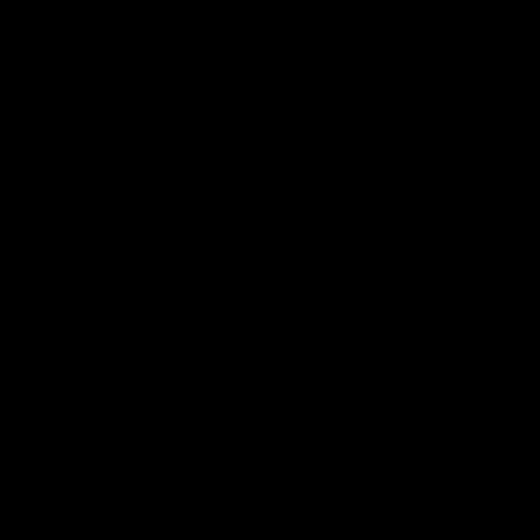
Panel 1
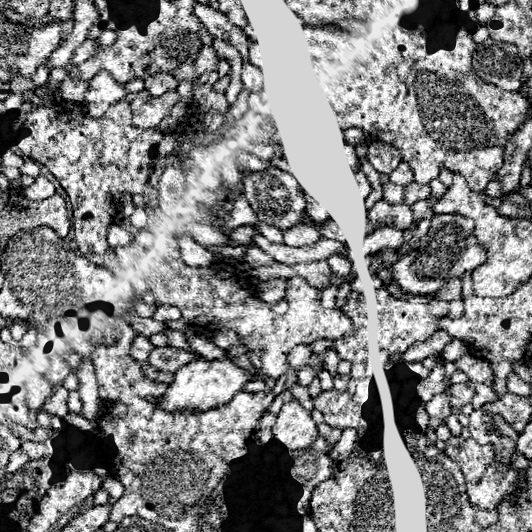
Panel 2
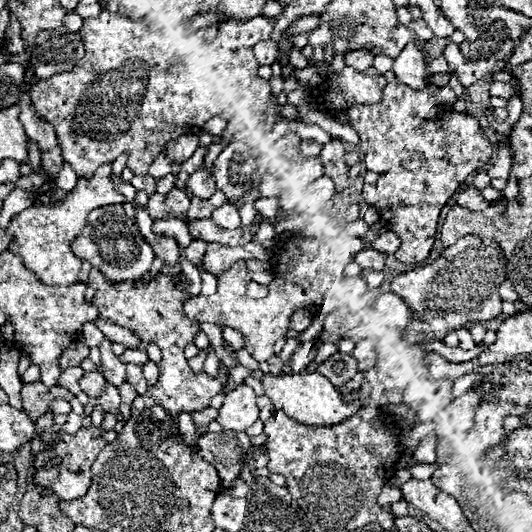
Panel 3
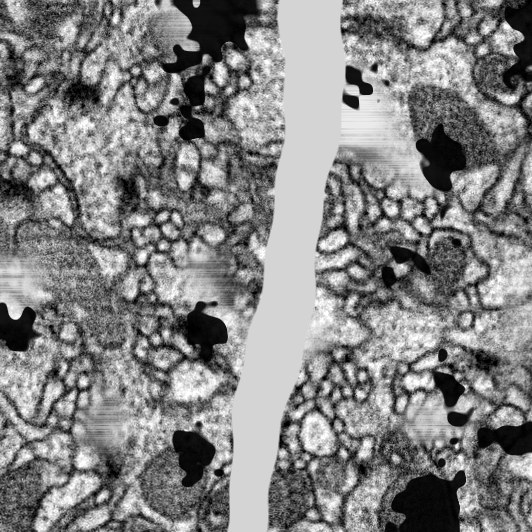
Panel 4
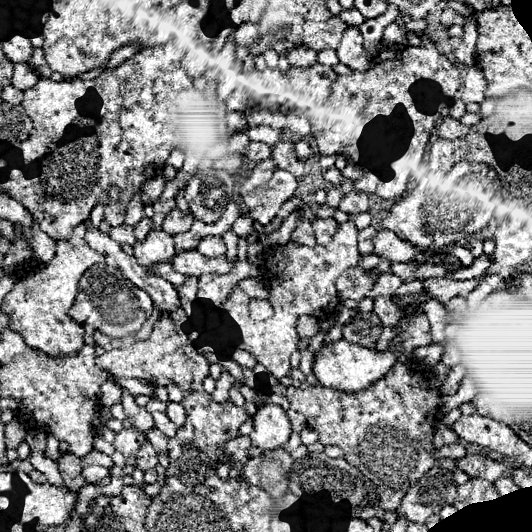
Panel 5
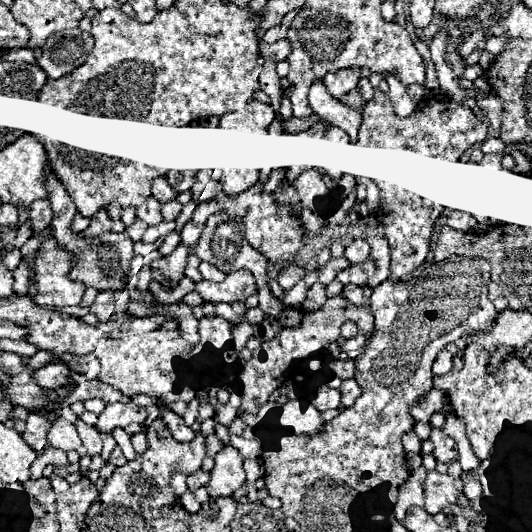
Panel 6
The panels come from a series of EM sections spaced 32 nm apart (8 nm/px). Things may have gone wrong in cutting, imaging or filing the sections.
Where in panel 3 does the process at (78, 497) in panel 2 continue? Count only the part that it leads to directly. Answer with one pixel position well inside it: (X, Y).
(421, 494)

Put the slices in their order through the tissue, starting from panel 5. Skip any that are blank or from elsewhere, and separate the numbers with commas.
5, 3, 2, 4, 6

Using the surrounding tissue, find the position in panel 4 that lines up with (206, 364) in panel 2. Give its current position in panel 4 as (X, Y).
(188, 365)

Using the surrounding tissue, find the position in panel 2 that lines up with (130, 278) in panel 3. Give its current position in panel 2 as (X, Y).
(414, 292)

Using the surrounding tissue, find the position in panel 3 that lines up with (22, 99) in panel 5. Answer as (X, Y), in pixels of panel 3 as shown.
(81, 26)

